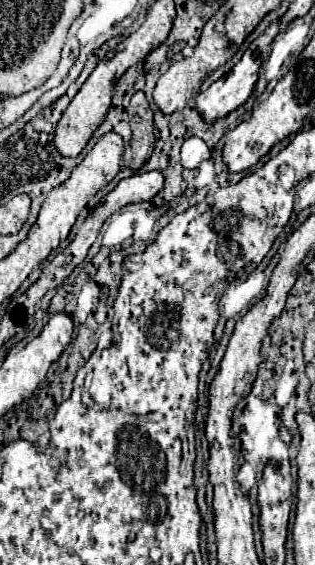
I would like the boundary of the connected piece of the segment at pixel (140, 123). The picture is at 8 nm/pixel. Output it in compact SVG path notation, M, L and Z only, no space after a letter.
M137 91L131 97L131 111L129 123L133 129L133 137L123 153L123 165L137 171L141 169L155 149L155 135L153 135L153 111L145 99L143 91Z

